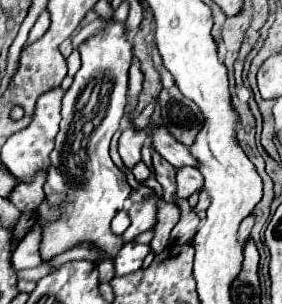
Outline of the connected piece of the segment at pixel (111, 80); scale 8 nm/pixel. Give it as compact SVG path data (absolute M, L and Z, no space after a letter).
M113 23L99 35L79 45L81 69L63 95L61 131L51 151L51 167L45 181L49 203L63 203L63 217L43 227L41 255L55 257L79 241L91 241L115 258L124 245L121 236L111 233L113 217L123 209L131 193L127 175L109 157L109 143L127 105L127 71L133 61L131 45L125 39L123 23Z

